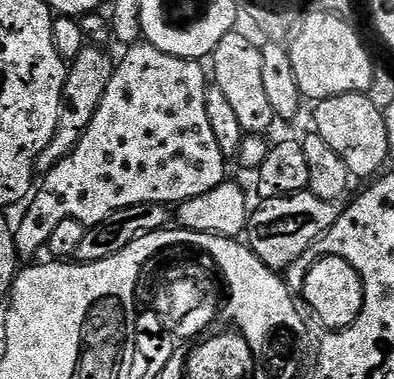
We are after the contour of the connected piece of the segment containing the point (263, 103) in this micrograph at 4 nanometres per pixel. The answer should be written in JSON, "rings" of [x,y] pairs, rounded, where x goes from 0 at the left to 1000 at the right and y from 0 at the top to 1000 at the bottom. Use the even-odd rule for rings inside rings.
{"rings":[[[591,79],[556,108],[556,119],[541,132],[536,148],[536,219],[538,227],[576,256],[576,269],[591,285],[607,330],[624,359],[673,356],[698,327],[698,306],[688,274],[678,259],[678,243],[668,227],[668,150],[662,124],[642,116],[622,92],[609,92],[609,79]]]}

